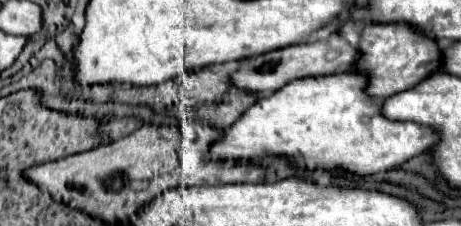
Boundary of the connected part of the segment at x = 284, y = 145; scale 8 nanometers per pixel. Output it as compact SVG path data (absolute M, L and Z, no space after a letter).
M354 68L340 74L308 76L292 80L272 96L264 96L252 108L248 108L242 114L242 118L226 130L224 138L210 148L210 154L212 158L250 158L262 154L286 154L292 156L298 166L302 166L304 158L304 164L310 170L342 166L356 174L374 174L396 168L438 144L440 134L434 128L416 122L398 122L386 118L382 114L382 100L370 96L366 88L368 88L368 74L358 72Z

